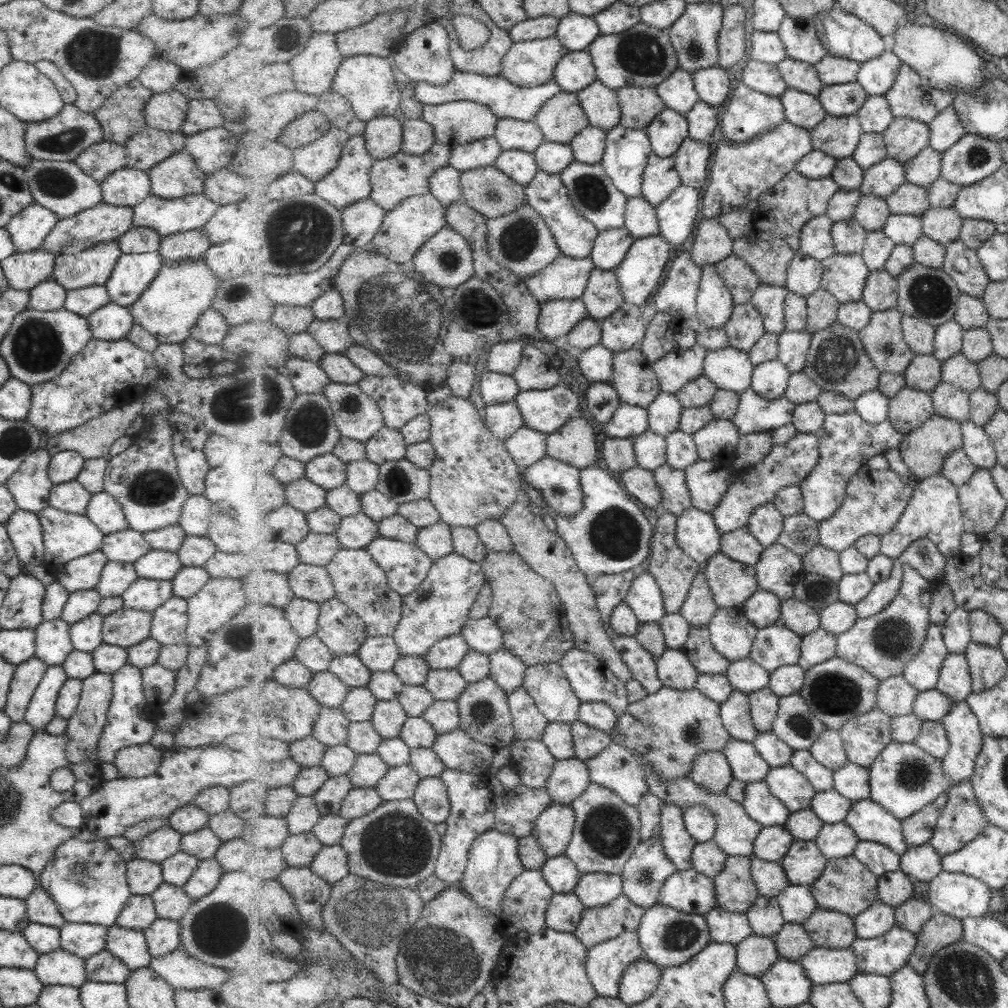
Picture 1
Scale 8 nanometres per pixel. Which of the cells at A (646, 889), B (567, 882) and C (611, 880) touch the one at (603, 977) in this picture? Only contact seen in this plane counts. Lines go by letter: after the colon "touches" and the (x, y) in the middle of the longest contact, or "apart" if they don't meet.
A: apart
B: apart
C: apart

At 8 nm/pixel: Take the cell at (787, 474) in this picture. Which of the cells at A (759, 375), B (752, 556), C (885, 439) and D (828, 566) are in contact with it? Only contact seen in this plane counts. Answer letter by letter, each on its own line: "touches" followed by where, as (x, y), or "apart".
A: apart
B: touches (735, 529)
C: touches (818, 459)
D: apart

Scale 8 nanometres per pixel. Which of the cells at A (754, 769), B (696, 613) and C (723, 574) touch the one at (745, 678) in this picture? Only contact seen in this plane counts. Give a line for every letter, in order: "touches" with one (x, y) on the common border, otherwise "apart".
A: apart
B: apart
C: apart

